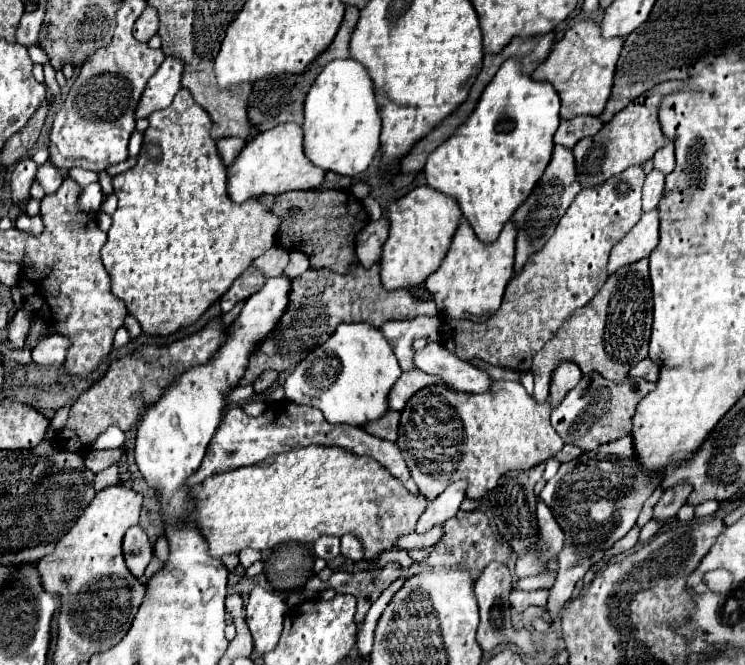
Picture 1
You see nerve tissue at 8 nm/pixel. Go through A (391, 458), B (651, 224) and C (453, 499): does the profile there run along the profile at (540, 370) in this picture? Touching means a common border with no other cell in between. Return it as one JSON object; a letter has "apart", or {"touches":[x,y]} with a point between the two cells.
{"A":"apart","B":{"touches":[628,264]},"C":"apart"}

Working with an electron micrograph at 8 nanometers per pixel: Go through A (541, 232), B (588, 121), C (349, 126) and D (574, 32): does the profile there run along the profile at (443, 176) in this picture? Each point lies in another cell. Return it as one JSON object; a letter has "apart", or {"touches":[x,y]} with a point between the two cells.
{"A":{"touches":[536,182]},"B":{"touches":[555,132]},"C":"apart","D":{"touches":[553,88]}}

